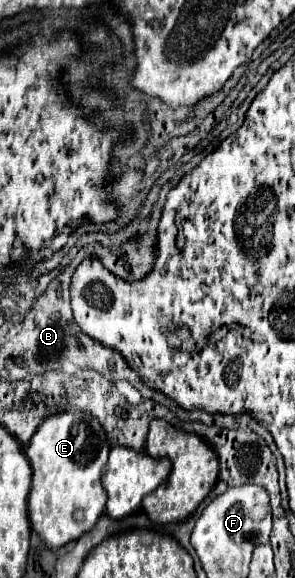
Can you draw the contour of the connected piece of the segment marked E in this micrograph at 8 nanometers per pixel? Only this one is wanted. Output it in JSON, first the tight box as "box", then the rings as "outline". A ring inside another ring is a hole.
{"box":[26,410,110,550],"outline":[[[82,410],[60,412],[46,418],[32,442],[26,456],[32,464],[32,488],[28,496],[28,516],[32,530],[50,550],[80,538],[104,514],[106,492],[100,484],[100,472],[108,462],[110,444],[100,422]]]}

